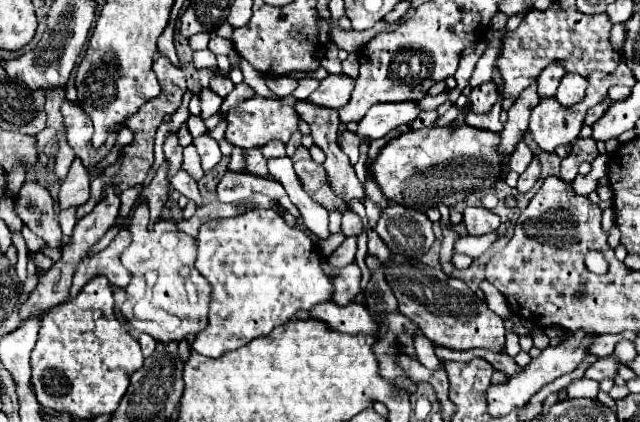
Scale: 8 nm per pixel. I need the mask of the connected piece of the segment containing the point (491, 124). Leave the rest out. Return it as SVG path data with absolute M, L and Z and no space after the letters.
M500 101L496 103L494 111L490 115L466 115L466 125L474 127L474 129L484 129L484 131L492 131L492 133L500 133L502 131L502 123L500 123Z

